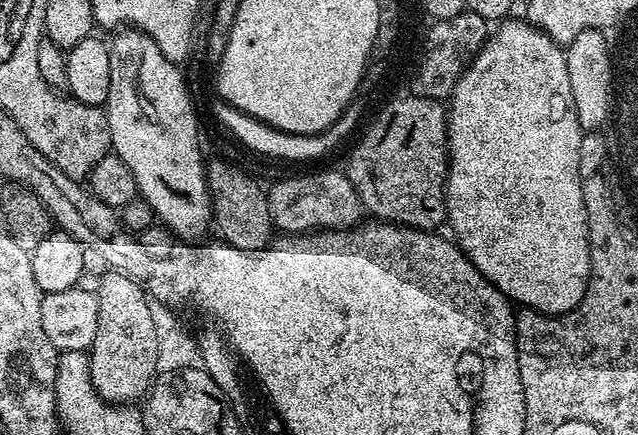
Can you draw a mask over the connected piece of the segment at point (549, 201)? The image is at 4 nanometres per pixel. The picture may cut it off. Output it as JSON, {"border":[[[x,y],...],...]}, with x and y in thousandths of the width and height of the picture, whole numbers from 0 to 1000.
{"border":[[[796,41],[774,64],[773,78],[757,101],[745,138],[726,161],[704,221],[701,257],[701,508],[712,556],[735,591],[735,600],[760,639],[793,678],[803,699],[818,701],[850,724],[868,729],[892,720],[914,694],[920,648],[926,634],[926,584],[923,582],[923,536],[920,492],[914,451],[917,411],[908,402],[906,347],[915,299],[908,290],[904,251],[898,241],[898,195],[892,195],[892,149],[887,115],[870,99],[824,41]]]}

